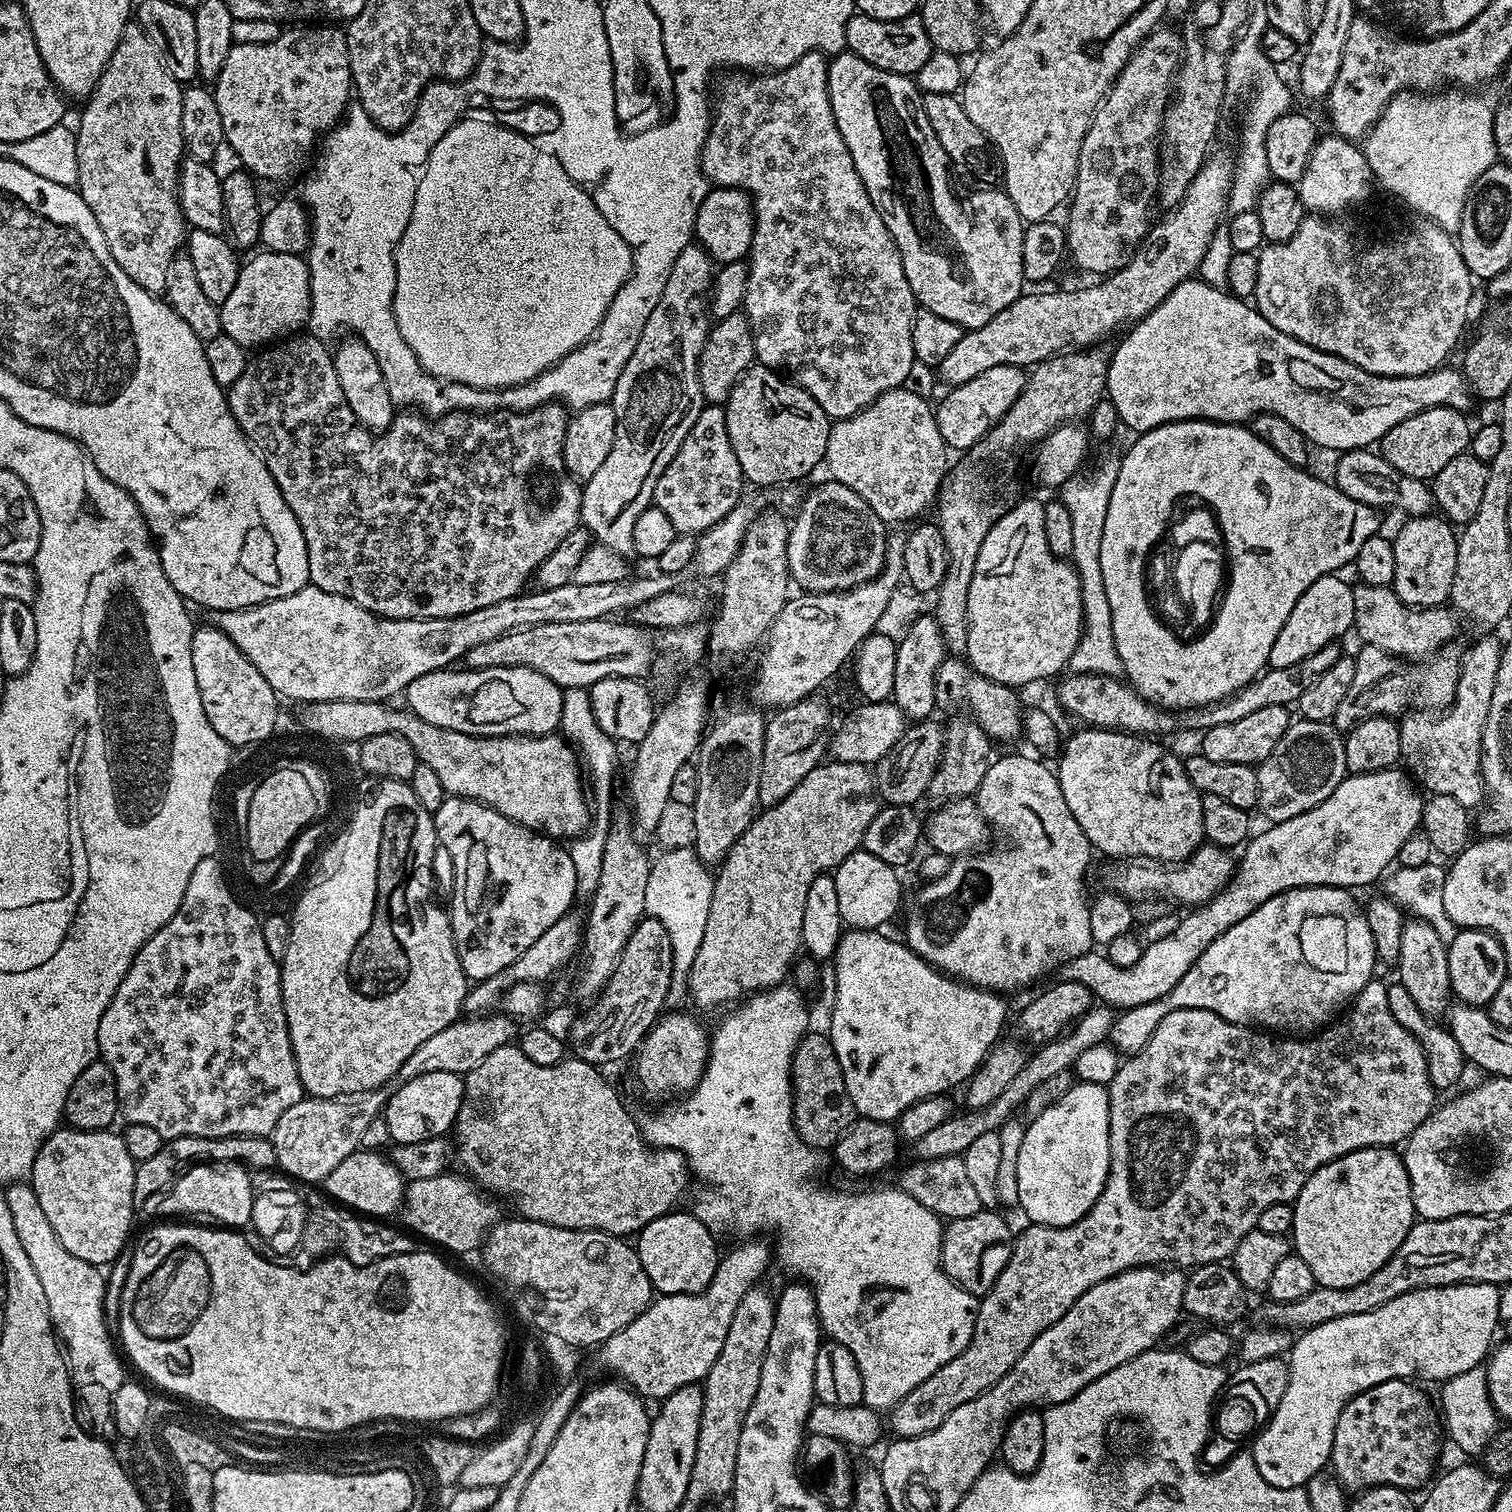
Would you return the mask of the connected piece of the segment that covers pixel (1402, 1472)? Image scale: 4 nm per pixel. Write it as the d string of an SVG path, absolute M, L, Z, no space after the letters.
M1387 1380L1355 1396L1342 1410L1342 1414L1338 1414L1330 1464L1336 1467L1335 1478L1349 1493L1359 1494L1366 1488L1377 1488L1379 1484L1413 1490L1419 1484L1427 1485L1433 1479L1437 1471L1436 1455L1440 1452L1442 1428L1433 1401L1431 1404L1427 1394L1415 1386L1420 1387L1407 1380Z

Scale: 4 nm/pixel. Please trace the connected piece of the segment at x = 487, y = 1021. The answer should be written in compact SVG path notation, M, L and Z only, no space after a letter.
M476 1014L471 1018L457 1020L456 1023L446 1026L446 1030L438 1030L438 1034L426 1038L426 1042L422 1042L422 1046L418 1046L418 1050L414 1050L410 1058L406 1058L406 1062L400 1068L399 1079L405 1081L435 1072L467 1077L468 1073L474 1070L474 1066L479 1066L482 1058L486 1058L486 1054L494 1054L494 1050L517 1039L517 1021L507 1014L496 1015Z

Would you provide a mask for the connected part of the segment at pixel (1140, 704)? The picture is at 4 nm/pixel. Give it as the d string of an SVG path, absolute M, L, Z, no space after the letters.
M1078 672L1065 675L1060 682L1056 688L1056 696L1060 699L1061 706L1070 715L1085 720L1085 725L1119 730L1145 738L1164 738L1167 732L1172 732L1176 728L1176 720L1172 717L1175 715L1169 709L1146 702L1146 698L1139 696L1132 689L1132 685L1123 679L1093 672Z

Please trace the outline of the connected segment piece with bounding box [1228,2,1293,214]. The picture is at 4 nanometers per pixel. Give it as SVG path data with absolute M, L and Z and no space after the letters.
M1262 2L1252 5L1248 23L1244 25L1236 38L1236 45L1228 59L1228 87L1252 87L1252 101L1244 112L1244 129L1240 132L1240 153L1234 156L1234 171L1232 173L1232 189L1228 195L1228 212L1251 212L1260 201L1260 189L1269 183L1270 175L1266 162L1266 130L1277 118L1282 118L1293 107L1292 92L1288 84L1279 76L1277 65L1266 58L1260 45L1260 35L1268 29L1266 6Z

